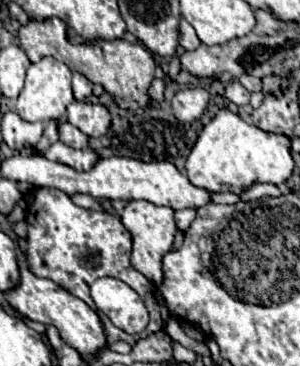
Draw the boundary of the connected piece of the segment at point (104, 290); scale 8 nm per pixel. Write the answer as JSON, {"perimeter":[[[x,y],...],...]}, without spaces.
{"perimeter":[[[99,278],[91,286],[91,298],[109,320],[125,330],[127,334],[137,334],[147,328],[149,314],[135,290],[117,278]]]}

